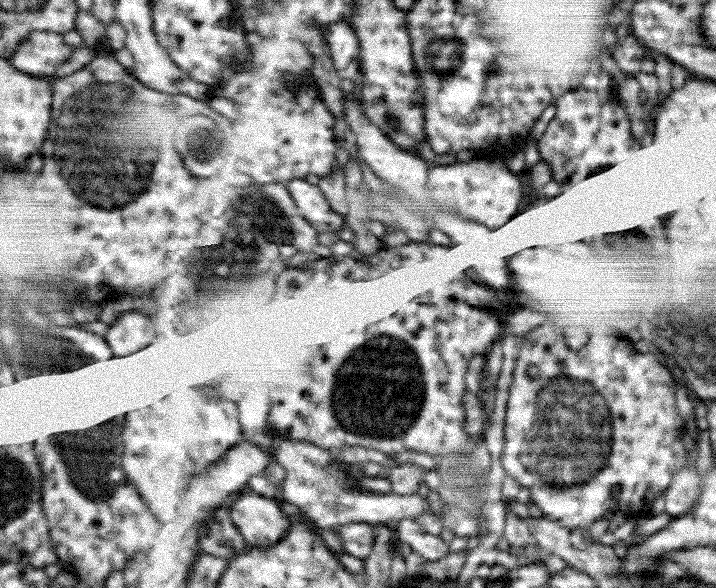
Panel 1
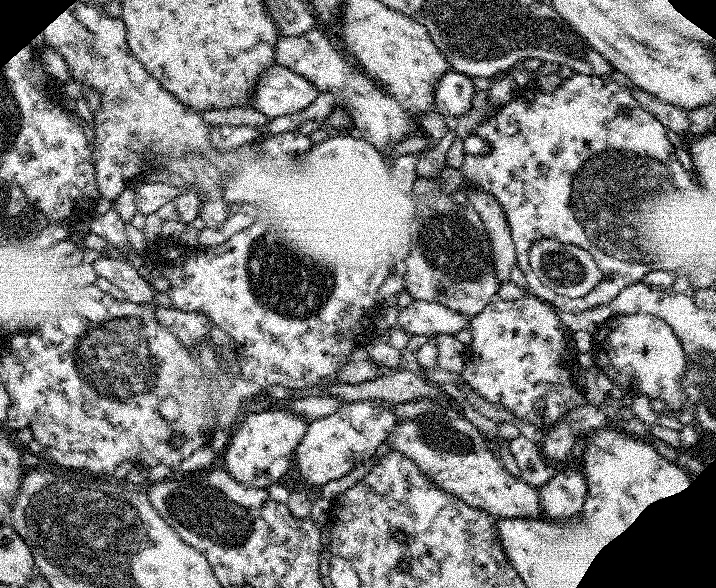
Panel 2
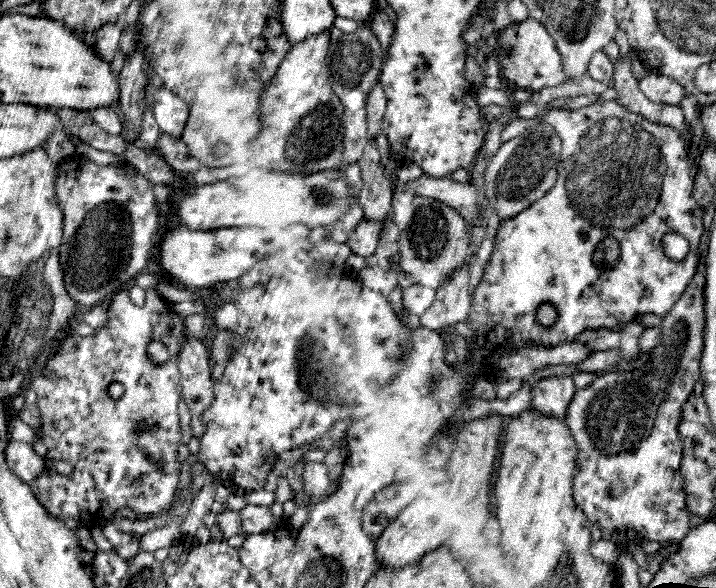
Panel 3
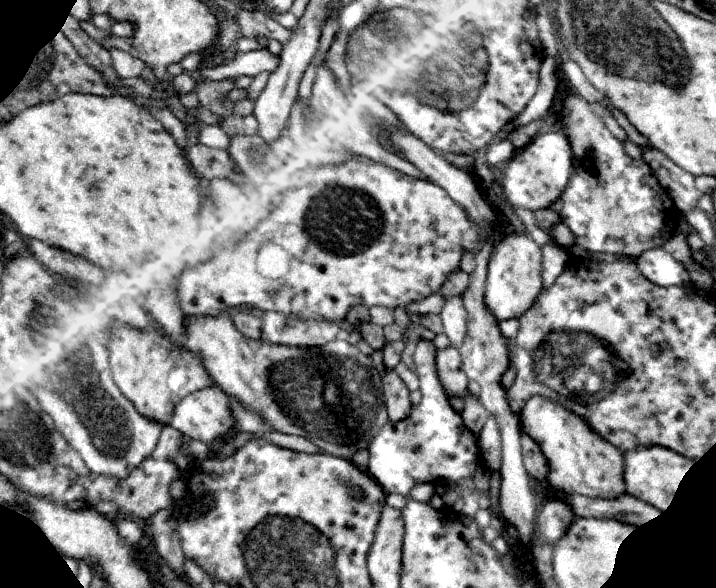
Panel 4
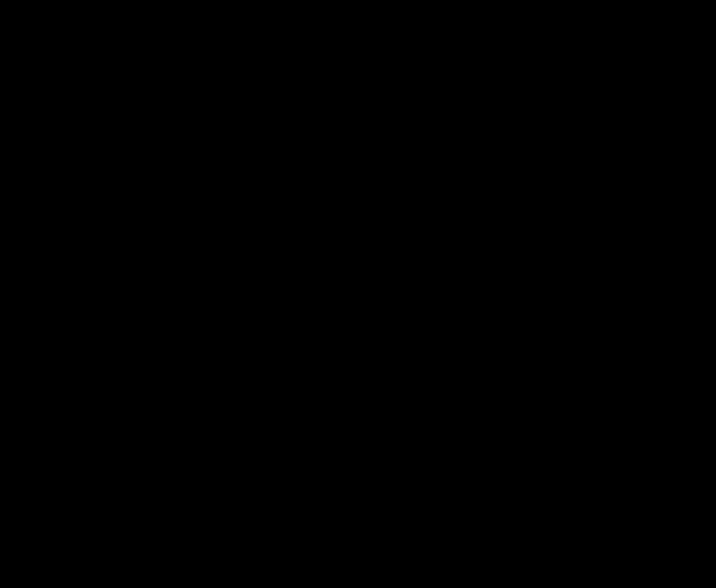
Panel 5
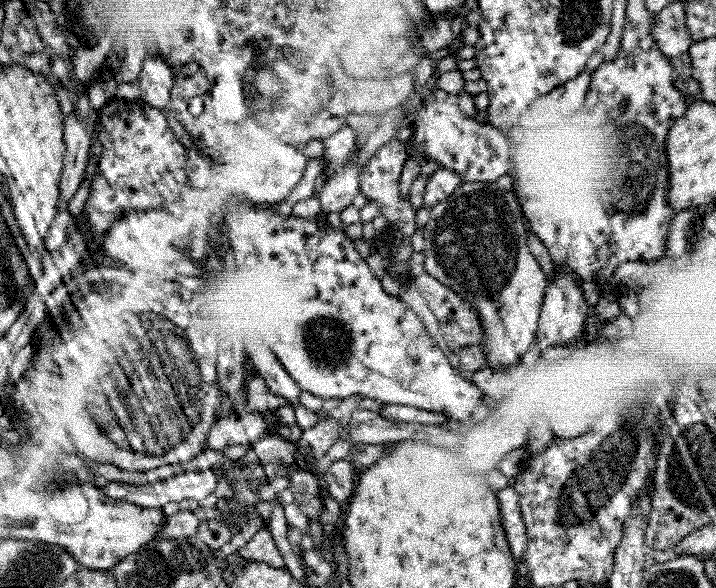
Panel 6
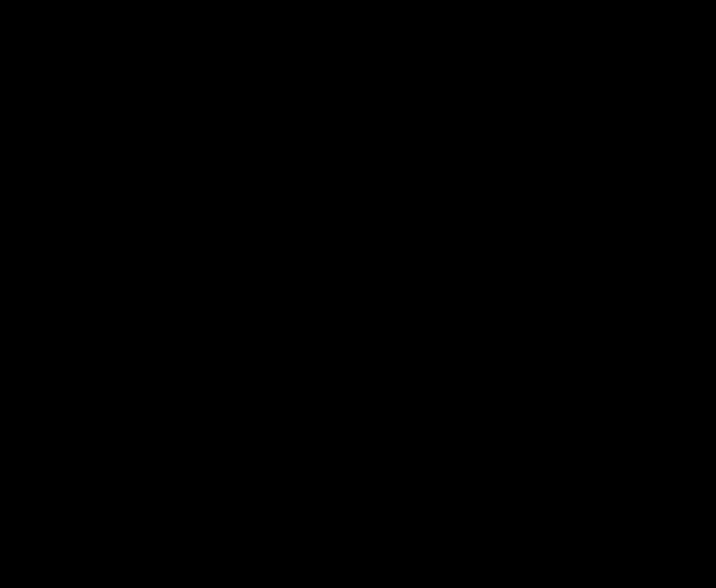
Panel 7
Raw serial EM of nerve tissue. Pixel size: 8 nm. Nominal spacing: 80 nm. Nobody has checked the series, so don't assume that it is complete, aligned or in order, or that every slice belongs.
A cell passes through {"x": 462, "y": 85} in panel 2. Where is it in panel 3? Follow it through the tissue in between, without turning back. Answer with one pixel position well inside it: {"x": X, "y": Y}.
{"x": 552, "y": 398}

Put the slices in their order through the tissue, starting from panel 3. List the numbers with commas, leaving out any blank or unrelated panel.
3, 2, 1, 4, 6

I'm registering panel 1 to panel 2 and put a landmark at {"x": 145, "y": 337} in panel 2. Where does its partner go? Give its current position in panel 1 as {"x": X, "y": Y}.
{"x": 533, "y": 438}

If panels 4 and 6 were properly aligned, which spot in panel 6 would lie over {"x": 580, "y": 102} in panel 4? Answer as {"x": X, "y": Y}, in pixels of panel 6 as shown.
{"x": 75, "y": 254}

